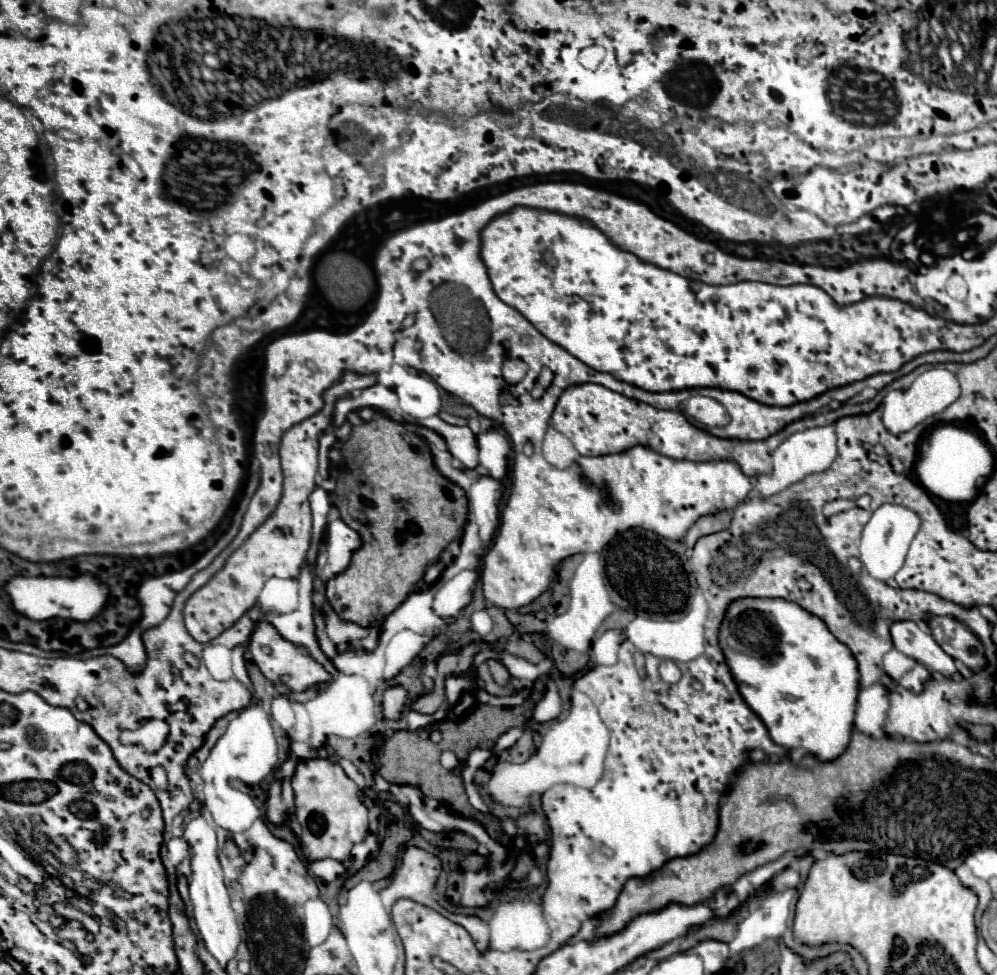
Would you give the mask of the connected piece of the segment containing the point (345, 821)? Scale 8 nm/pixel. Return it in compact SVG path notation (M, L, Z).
M313 758L299 762L293 776L293 790L295 816L301 824L301 844L309 850L309 860L349 860L351 848L367 836L367 808L363 804L363 792L357 784L339 764L325 758Z

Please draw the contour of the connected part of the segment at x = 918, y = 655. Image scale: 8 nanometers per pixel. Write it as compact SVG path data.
M897 622L891 628L891 636L895 642L895 648L907 654L909 658L921 662L927 670L939 672L943 676L955 676L957 666L955 660L943 652L943 648L935 642L935 638L917 626L917 622Z

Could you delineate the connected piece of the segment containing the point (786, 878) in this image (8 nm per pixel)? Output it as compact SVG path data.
M787 868L787 870L781 870L779 874L775 874L771 880L769 880L769 888L775 890L775 892L781 892L781 890L789 890L789 888L797 888L801 882L799 878L799 872Z

